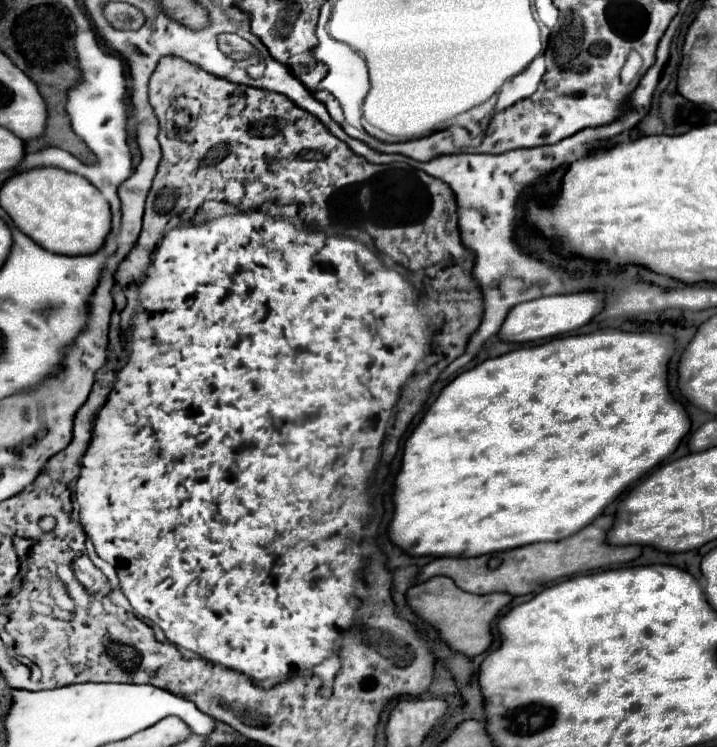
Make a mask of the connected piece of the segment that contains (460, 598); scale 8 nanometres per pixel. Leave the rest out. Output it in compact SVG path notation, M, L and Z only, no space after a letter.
M434 576L426 582L420 582L416 586L412 586L406 594L408 604L430 624L434 624L440 632L440 638L446 640L450 644L452 650L456 652L464 652L466 656L478 656L482 652L486 652L494 640L490 624L492 620L498 616L498 612L512 602L510 594L500 594L500 592L492 592L486 596L478 596L478 594L470 594L460 590L454 580L446 578L446 576Z

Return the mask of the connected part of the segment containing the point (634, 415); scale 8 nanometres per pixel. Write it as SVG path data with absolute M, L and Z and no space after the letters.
M602 328L590 334L554 338L538 346L522 346L498 358L488 358L472 370L456 376L428 408L422 422L404 444L402 470L396 478L394 504L396 514L390 524L390 538L410 556L480 556L498 550L510 550L534 542L556 542L580 532L592 524L608 504L620 498L652 468L662 464L676 452L692 422L686 408L672 396L668 384L668 362L676 350L676 340L670 334L652 332L624 332L616 328Z

